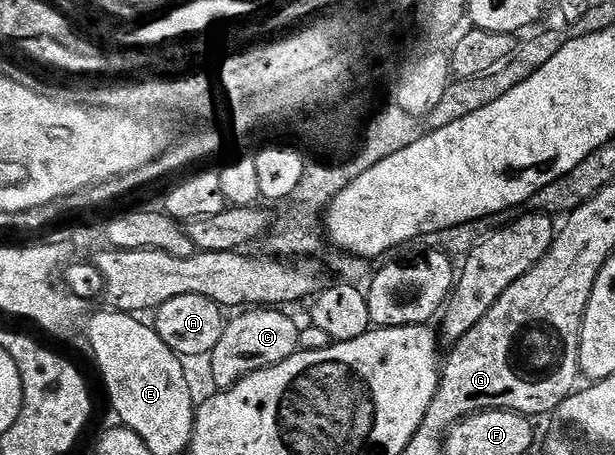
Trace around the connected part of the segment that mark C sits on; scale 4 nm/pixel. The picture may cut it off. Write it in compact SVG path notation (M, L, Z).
M249 310L246 316L237 316L228 321L217 345L213 347L213 380L218 389L224 390L230 384L237 383L242 376L258 372L260 368L269 368L273 364L291 358L299 350L301 332L289 316L277 312L281 310Z

